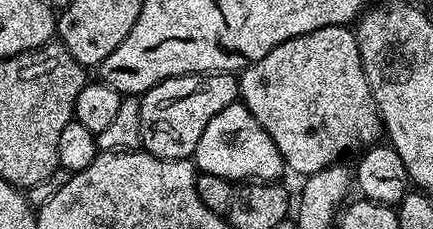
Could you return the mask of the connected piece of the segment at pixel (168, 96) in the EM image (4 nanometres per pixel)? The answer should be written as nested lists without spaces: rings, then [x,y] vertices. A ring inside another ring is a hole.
[[[231,73],[178,75],[157,83],[139,99],[142,150],[162,159],[191,159],[205,125],[238,99],[239,80]]]

